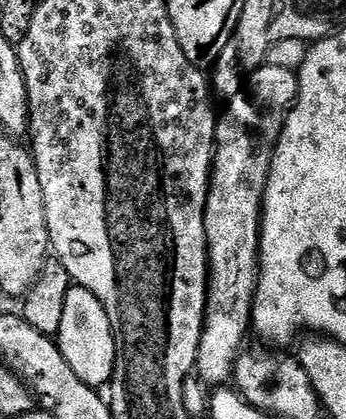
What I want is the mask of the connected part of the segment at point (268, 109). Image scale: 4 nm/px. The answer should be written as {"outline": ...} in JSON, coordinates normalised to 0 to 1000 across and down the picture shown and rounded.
{"outline":[[[763,153],[746,167],[728,172],[725,184],[705,193],[702,215],[685,220],[685,229],[673,229],[653,246],[656,265],[647,272],[642,265],[627,282],[627,298],[621,303],[621,387],[610,396],[610,446],[604,449],[604,468],[592,487],[592,563],[598,566],[598,640],[604,647],[598,666],[598,752],[587,759],[581,821],[575,823],[569,859],[564,862],[564,881],[575,883],[601,924],[610,926],[633,926],[671,909],[679,888],[679,866],[694,862],[697,854],[691,833],[699,831],[702,814],[714,807],[714,788],[720,797],[720,790],[728,785],[725,737],[737,723],[737,680],[749,675],[749,535],[760,518],[760,461],[766,458],[766,439],[772,437],[777,401],[783,399],[783,365],[795,358],[809,315],[818,313],[818,286],[827,282],[832,263],[853,251],[853,236],[861,229],[864,179],[855,169]]]}

